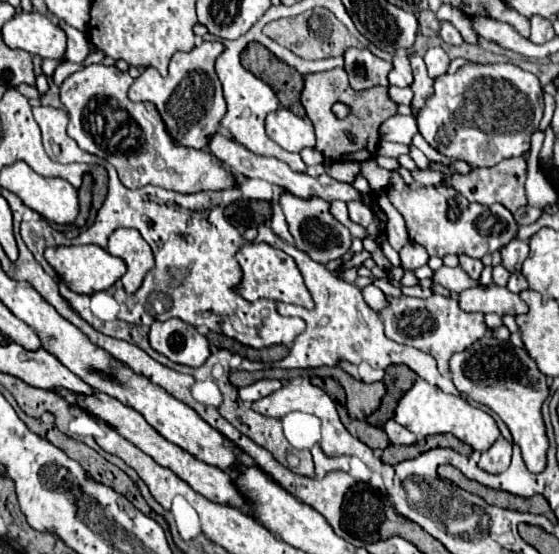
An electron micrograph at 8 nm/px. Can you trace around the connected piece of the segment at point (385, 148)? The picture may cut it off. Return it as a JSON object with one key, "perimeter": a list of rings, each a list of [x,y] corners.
{"perimeter":[[[380,141],[377,156],[399,157],[399,155],[409,154],[409,146],[387,141]]]}

